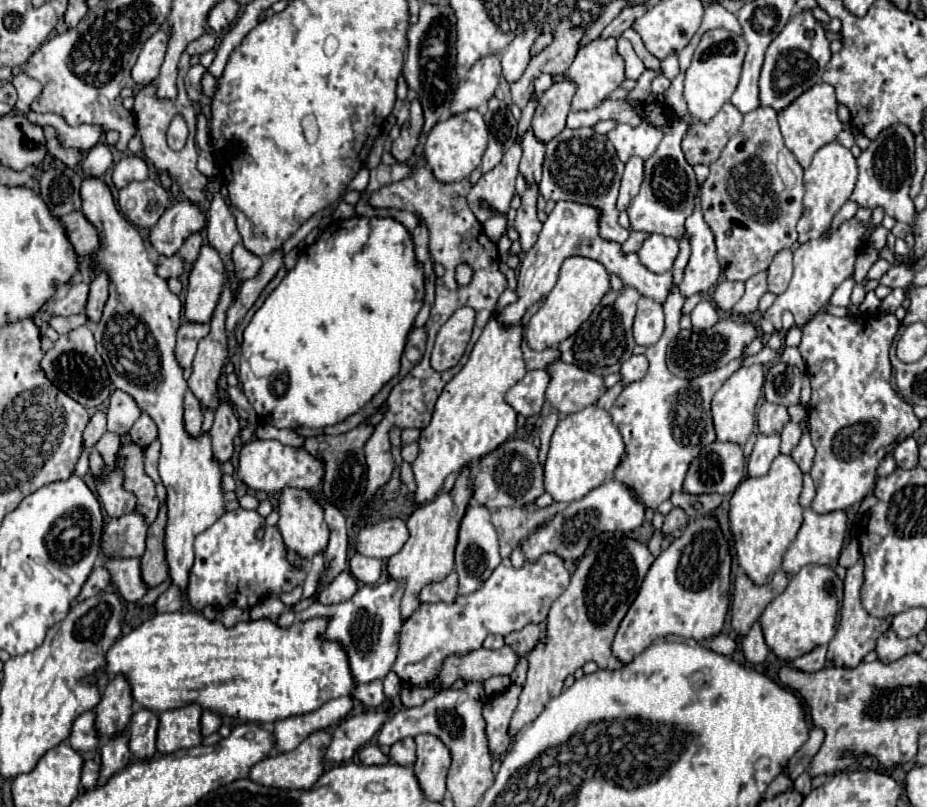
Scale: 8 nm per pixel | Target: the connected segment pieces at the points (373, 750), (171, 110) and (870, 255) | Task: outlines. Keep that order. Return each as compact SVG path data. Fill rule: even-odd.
M366 745L358 751L358 759L364 763L364 765L384 765L388 763L390 759L380 751L378 745Z
M184 53L182 59L180 59L180 65L178 65L180 73L178 73L178 97L174 101L168 101L168 99L158 99L156 97L156 91L154 91L154 85L148 85L148 87L142 87L138 93L136 93L136 103L134 103L134 113L136 113L136 123L138 123L138 135L142 137L142 143L144 143L144 157L150 165L154 165L158 171L164 171L168 173L178 185L180 189L184 191L184 195L194 203L194 205L202 205L206 201L202 189L204 185L208 183L208 179L196 169L196 145L194 145L194 135L196 135L196 111L192 107L192 103L188 101L186 97L186 89L184 89L184 77L186 73L190 71L190 55ZM174 113L182 113L188 127L190 127L190 135L188 135L188 143L184 145L184 149L180 151L172 151L166 143L166 129L174 117Z
M869 246L858 254L857 259L855 261L853 274L856 284L862 284L869 269L878 259L878 254L878 250Z

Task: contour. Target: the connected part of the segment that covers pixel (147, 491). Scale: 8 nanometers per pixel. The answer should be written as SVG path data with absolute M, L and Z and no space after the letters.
M128 443L118 451L118 467L122 467L126 491L136 495L136 513L144 515L146 525L150 525L158 515L158 499L154 491L154 481L144 473L144 449L136 443Z

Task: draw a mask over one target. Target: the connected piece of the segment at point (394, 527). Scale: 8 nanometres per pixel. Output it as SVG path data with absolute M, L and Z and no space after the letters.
M388 519L360 529L358 533L358 549L366 557L390 559L396 555L408 539L408 527L402 519Z

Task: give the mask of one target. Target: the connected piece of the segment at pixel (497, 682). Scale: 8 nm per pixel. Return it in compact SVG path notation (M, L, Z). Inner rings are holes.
M494 675L494 677L488 677L482 681L482 687L486 691L486 695L498 695L502 691L506 691L506 687L510 685L510 677L508 675Z

